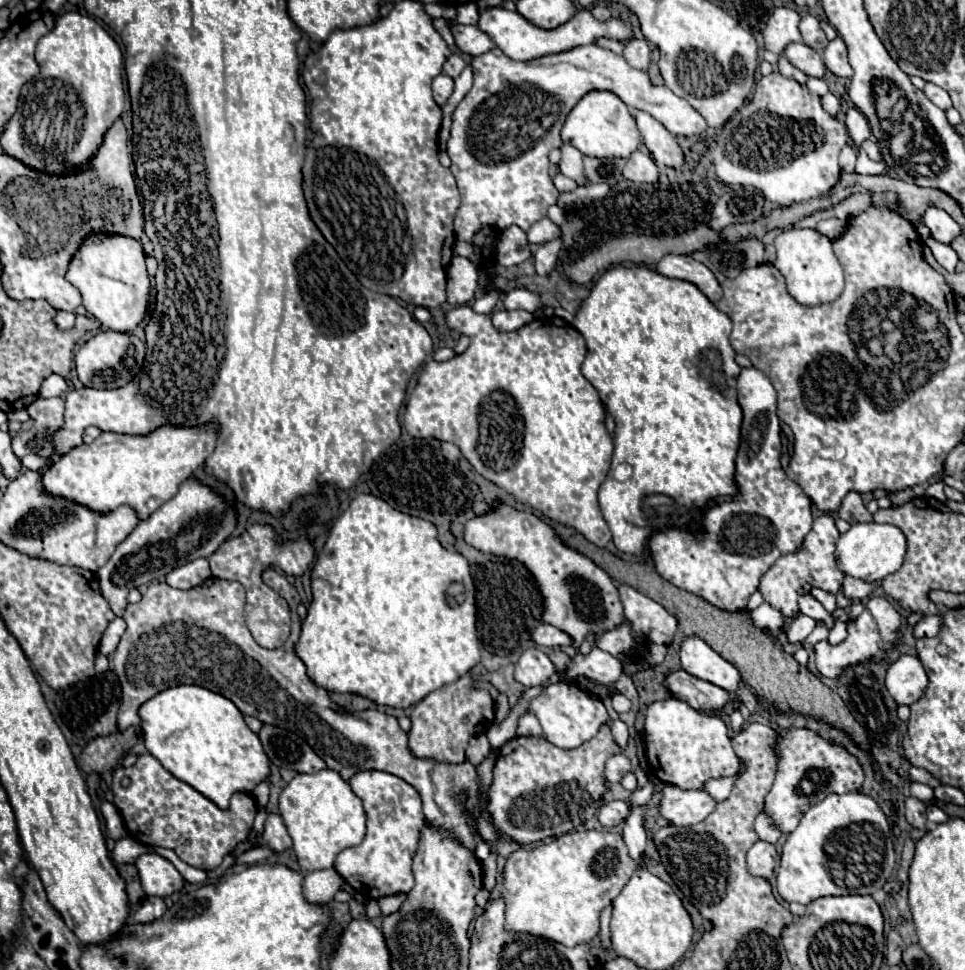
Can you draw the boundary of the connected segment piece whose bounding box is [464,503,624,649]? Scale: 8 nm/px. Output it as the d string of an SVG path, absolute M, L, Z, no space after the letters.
M498 503L492 511L466 521L464 539L482 553L518 559L534 575L538 591L542 591L542 623L550 623L566 631L570 639L574 639L574 649L578 649L588 635L594 635L594 641L598 643L602 633L624 623L620 595L610 575L586 555L566 547L566 543L554 535L554 529L536 515L518 511L506 503Z

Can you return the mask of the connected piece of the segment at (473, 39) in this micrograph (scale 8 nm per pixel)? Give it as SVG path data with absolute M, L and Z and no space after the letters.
M454 23L450 29L452 29L452 35L456 39L458 49L472 55L472 57L482 55L482 53L496 47L494 41L484 31L478 31L476 25L458 25L458 23Z

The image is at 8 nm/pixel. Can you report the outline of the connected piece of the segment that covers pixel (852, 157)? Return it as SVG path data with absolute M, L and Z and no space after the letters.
M846 145L840 153L840 167L844 173L854 173L854 165L856 165L856 157L858 157L858 151L856 147L852 145Z

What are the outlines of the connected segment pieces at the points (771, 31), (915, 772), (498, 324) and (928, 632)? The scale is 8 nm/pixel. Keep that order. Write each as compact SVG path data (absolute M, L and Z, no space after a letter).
M778 7L772 13L772 17L768 19L764 29L766 49L774 51L774 53L782 53L788 43L802 41L798 23L800 23L800 15L796 11L786 9L786 7Z
M911 767L910 768L910 779L911 781L917 781L920 783L924 783L929 785L931 788L936 788L937 786L941 785L941 782L932 776L931 773L926 771L925 769Z
M500 309L500 311L494 311L492 313L492 325L498 329L498 331L516 331L520 329L522 325L530 323L534 319L532 313L528 311L506 311L506 309Z
M936 613L936 615L928 615L928 617L924 617L920 623L916 623L916 627L914 627L914 637L934 637L934 635L938 635L938 631L940 631L940 627L942 627L942 615L940 613Z

